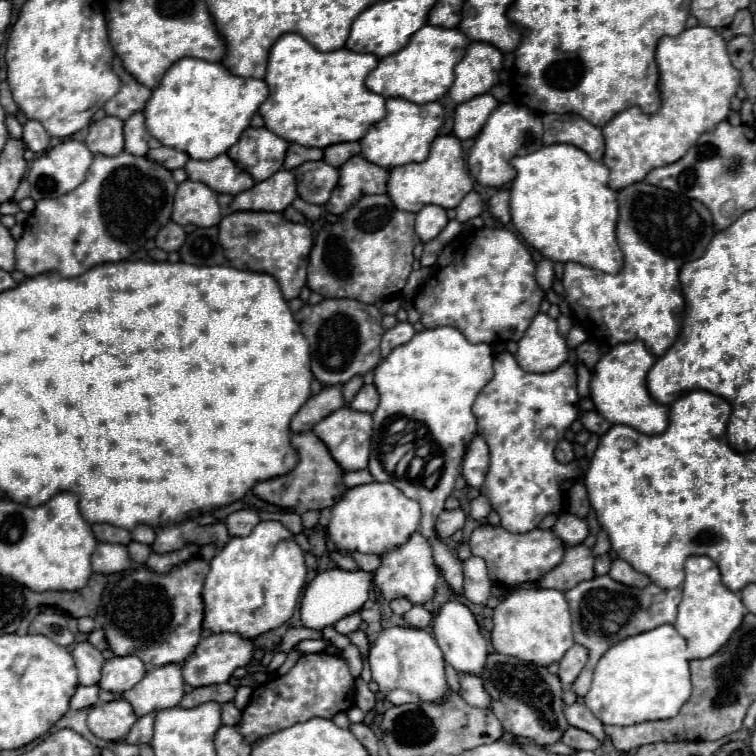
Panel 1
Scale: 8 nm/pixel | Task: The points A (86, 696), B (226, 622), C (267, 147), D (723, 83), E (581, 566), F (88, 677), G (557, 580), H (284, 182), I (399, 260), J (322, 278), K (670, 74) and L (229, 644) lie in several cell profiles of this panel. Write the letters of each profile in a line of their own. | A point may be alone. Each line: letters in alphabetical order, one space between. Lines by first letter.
A
B
C
D K
E G
F
H
I J
L

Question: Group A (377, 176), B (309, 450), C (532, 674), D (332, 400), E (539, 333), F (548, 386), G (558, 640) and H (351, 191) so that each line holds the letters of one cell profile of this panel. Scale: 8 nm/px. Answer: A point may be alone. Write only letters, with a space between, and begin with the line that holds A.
A H
B
C
D
E
F
G

